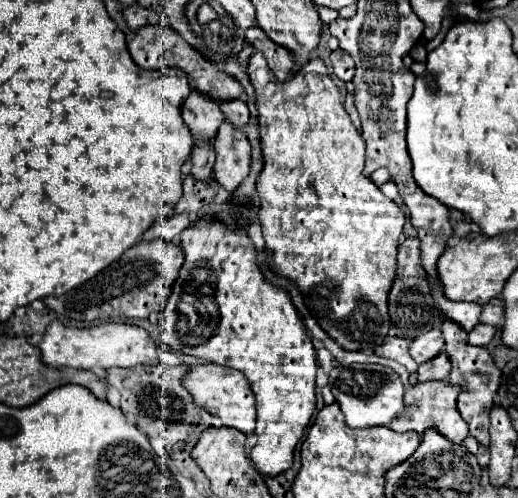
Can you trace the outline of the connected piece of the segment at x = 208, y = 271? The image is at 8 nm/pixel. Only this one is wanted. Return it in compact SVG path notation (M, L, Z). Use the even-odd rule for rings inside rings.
M203 218L181 232L181 250L185 262L163 312L159 344L245 374L249 388L255 394L257 410L257 444L251 450L249 460L261 476L283 474L293 466L293 450L315 412L317 356L311 336L303 328L289 294L265 282L255 262L257 250L249 236L239 236L219 220Z

